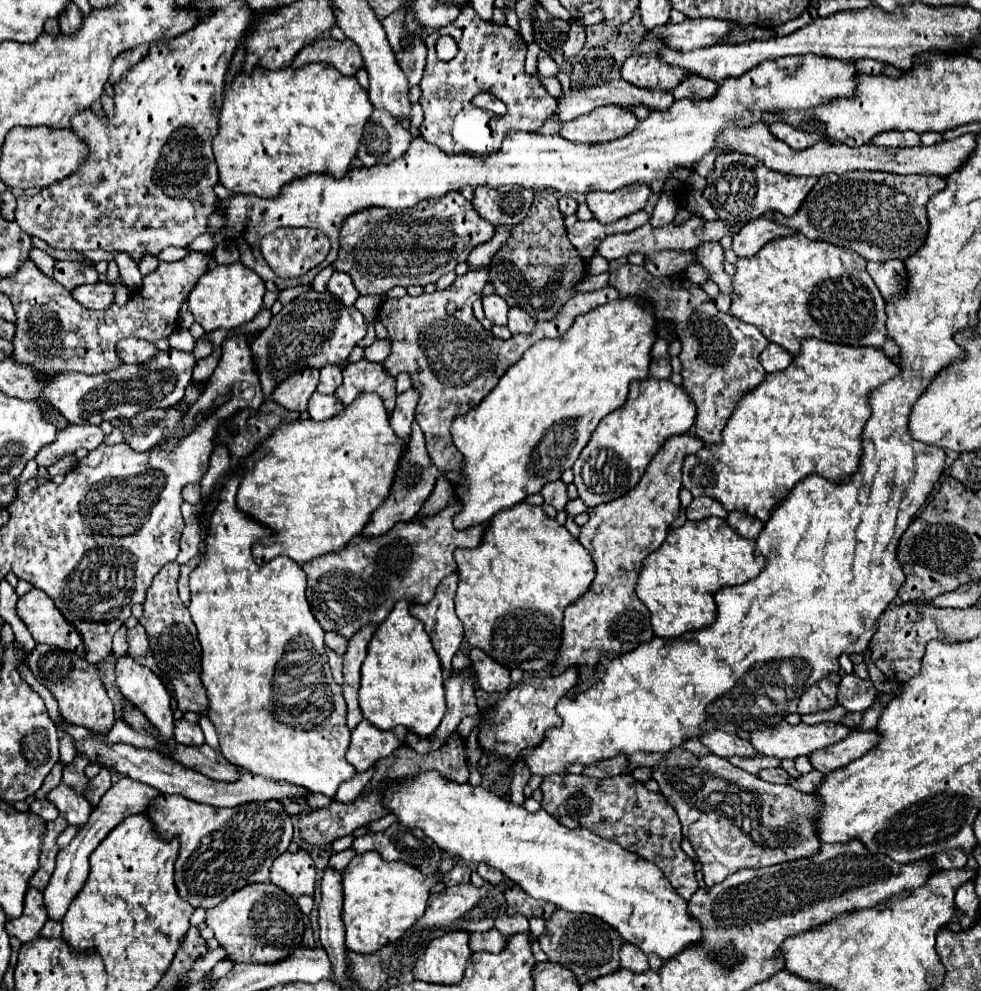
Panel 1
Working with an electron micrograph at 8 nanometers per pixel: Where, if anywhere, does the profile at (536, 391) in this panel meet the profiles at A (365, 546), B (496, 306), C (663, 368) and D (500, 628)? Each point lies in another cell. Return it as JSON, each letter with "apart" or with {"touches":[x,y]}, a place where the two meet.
{"A":{"touches":[459,512]},"B":"apart","C":{"touches":[649,369]},"D":{"touches":[503,509]}}

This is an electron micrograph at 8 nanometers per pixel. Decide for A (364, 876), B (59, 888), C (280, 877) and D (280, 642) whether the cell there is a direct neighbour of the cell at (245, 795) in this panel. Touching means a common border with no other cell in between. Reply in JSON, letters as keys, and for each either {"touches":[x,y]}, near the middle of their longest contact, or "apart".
{"A":"apart","B":{"touches":[144,783]},"C":"apart","D":{"touches":[262,775]}}

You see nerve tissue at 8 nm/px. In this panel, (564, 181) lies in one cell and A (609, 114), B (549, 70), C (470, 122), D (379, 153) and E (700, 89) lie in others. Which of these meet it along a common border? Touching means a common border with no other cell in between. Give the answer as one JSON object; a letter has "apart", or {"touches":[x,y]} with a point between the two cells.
{"A":{"touches":[600,142]},"B":"apart","C":{"touches":[469,154]},"D":{"touches":[392,160]},"E":{"touches":[698,99]}}

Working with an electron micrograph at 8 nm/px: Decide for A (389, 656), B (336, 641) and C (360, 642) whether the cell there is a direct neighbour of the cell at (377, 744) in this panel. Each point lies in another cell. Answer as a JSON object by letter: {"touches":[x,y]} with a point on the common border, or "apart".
{"A":{"touches":[385,729]},"B":"apart","C":{"touches":[357,724]}}

